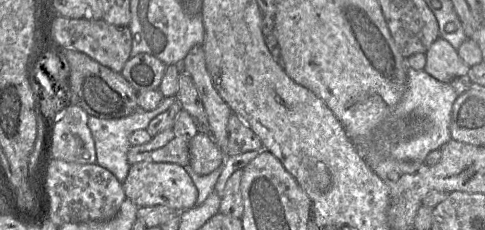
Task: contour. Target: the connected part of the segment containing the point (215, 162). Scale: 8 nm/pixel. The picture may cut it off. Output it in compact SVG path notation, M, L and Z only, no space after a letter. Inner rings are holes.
M197 133L189 141L189 165L198 175L208 175L224 164L226 155L213 139Z

